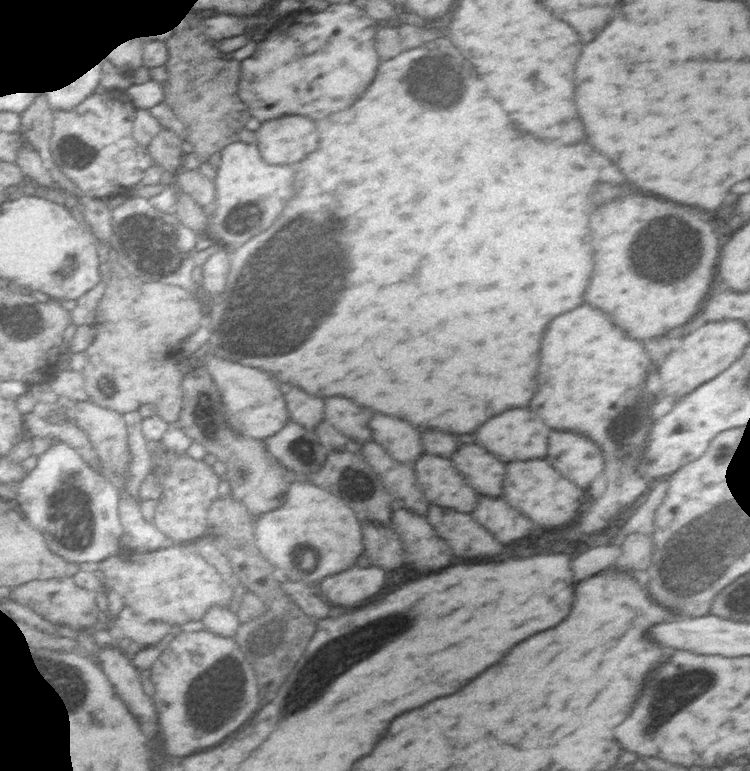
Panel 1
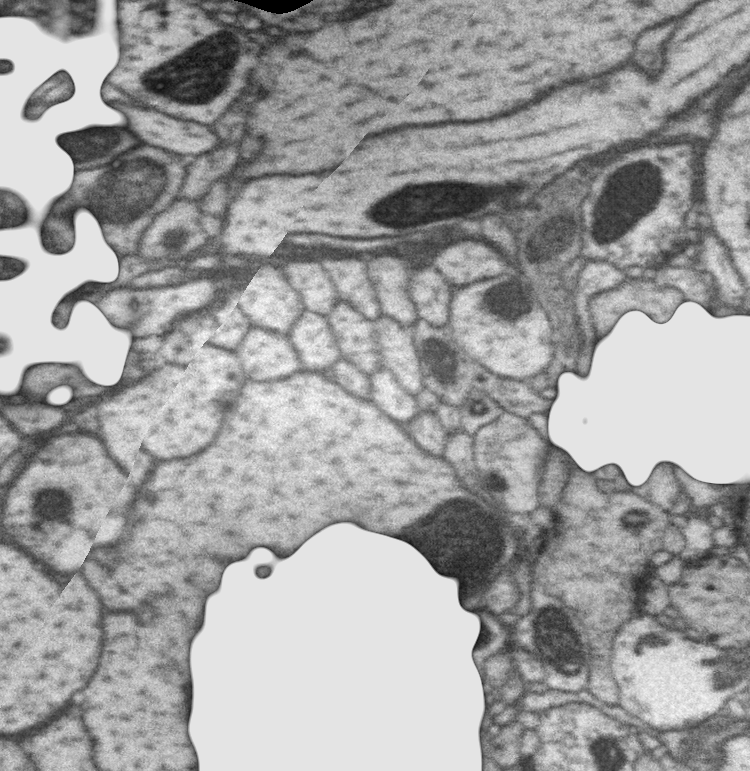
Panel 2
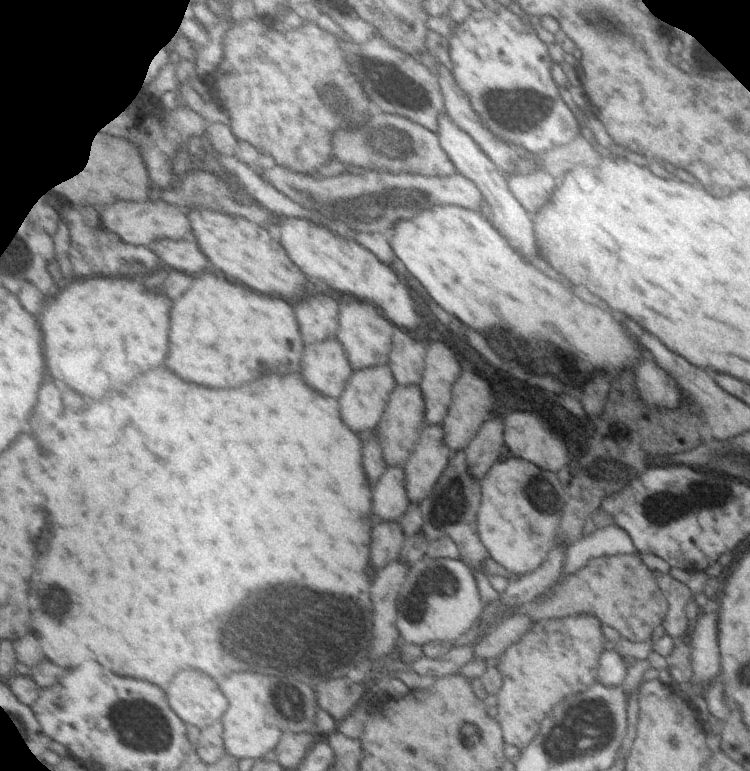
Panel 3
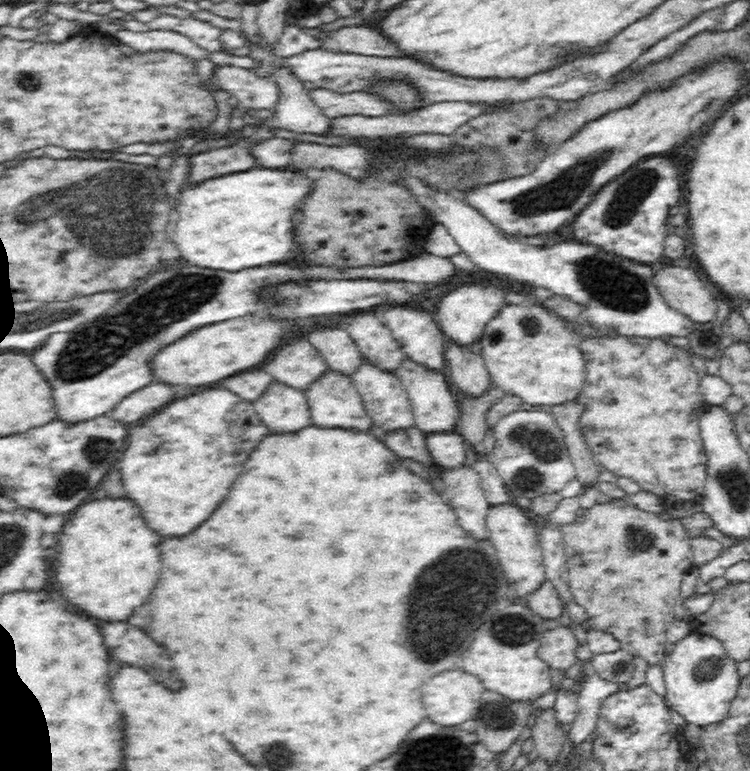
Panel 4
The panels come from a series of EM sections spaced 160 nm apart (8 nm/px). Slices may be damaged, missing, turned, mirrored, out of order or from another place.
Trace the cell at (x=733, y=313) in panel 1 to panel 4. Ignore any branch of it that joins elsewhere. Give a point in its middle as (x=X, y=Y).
(x=148, y=402)

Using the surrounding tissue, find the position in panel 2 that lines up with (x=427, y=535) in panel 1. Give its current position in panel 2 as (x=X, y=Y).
(x=381, y=274)

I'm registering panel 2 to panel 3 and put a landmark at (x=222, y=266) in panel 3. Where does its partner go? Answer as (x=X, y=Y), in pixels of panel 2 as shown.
(x=106, y=393)

